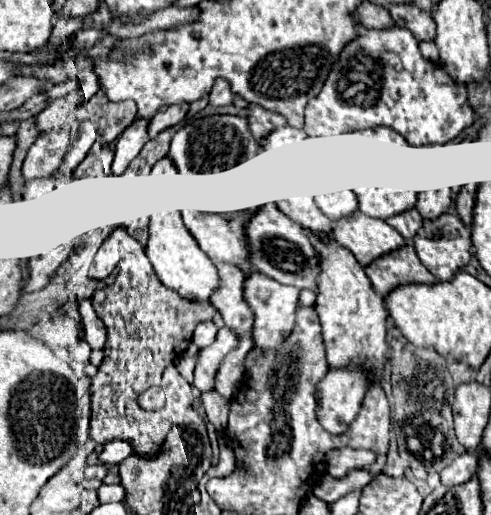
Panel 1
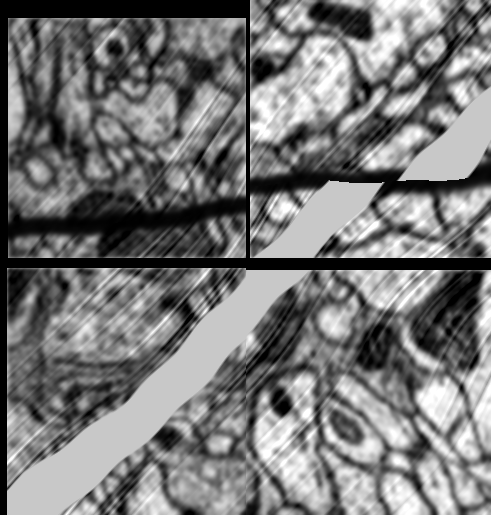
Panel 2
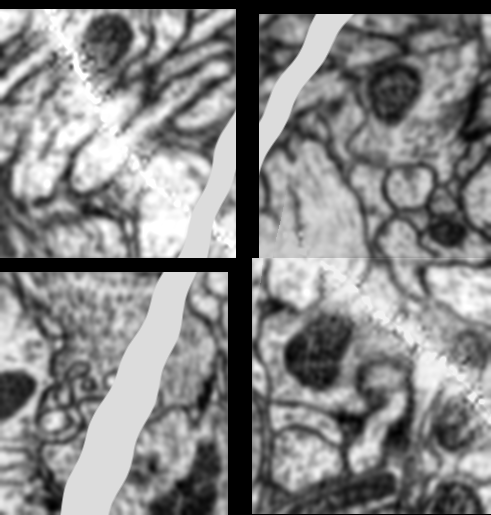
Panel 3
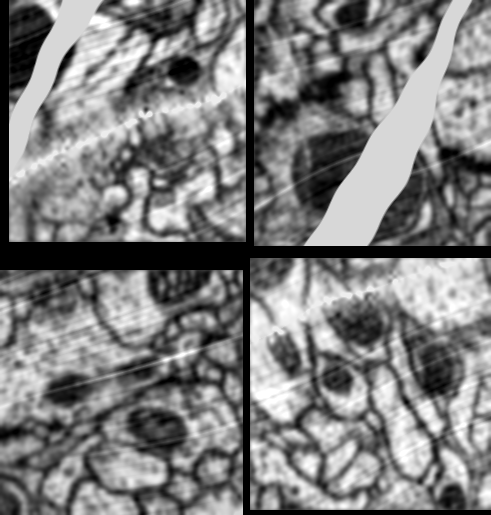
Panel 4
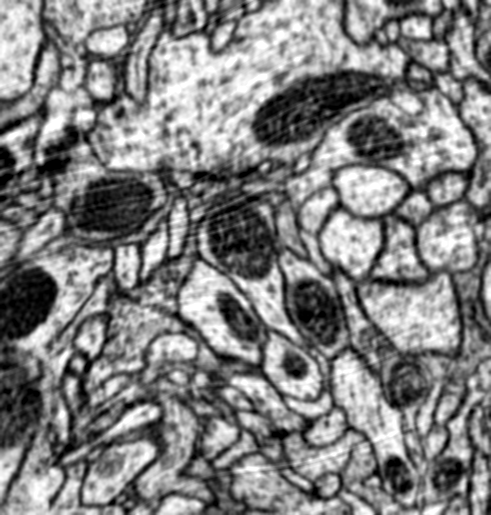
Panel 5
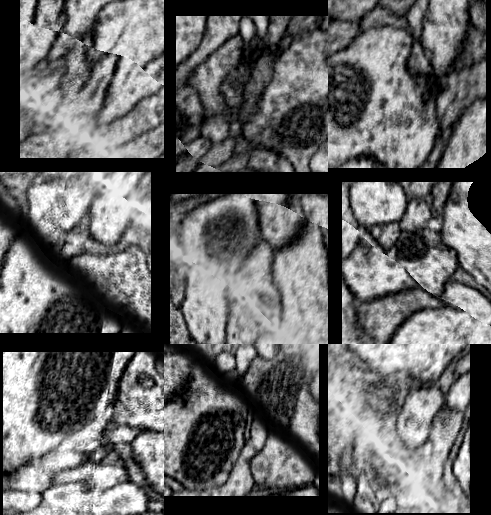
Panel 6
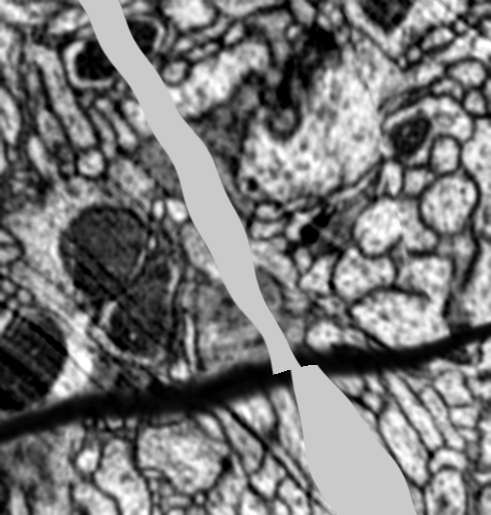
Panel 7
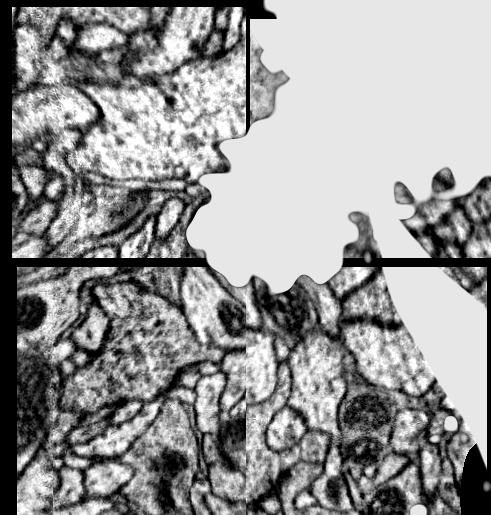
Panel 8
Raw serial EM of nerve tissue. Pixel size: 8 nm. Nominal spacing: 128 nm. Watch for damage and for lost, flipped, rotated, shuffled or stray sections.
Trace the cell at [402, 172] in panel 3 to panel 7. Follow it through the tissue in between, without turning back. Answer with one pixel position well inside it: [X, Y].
[382, 226]

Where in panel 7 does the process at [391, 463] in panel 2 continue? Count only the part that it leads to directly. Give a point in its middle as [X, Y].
[376, 403]

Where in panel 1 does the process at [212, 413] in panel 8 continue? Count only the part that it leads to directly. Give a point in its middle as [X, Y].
[206, 368]

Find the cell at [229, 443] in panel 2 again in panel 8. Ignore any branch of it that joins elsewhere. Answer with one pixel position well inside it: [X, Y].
[103, 478]

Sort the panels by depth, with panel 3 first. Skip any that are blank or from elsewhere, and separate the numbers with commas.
3, 6, 1, 8, 5, 4, 7, 2

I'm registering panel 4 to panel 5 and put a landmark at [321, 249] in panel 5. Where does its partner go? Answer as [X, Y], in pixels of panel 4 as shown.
[76, 512]

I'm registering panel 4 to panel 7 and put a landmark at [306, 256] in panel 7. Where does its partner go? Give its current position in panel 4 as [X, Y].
[32, 473]

